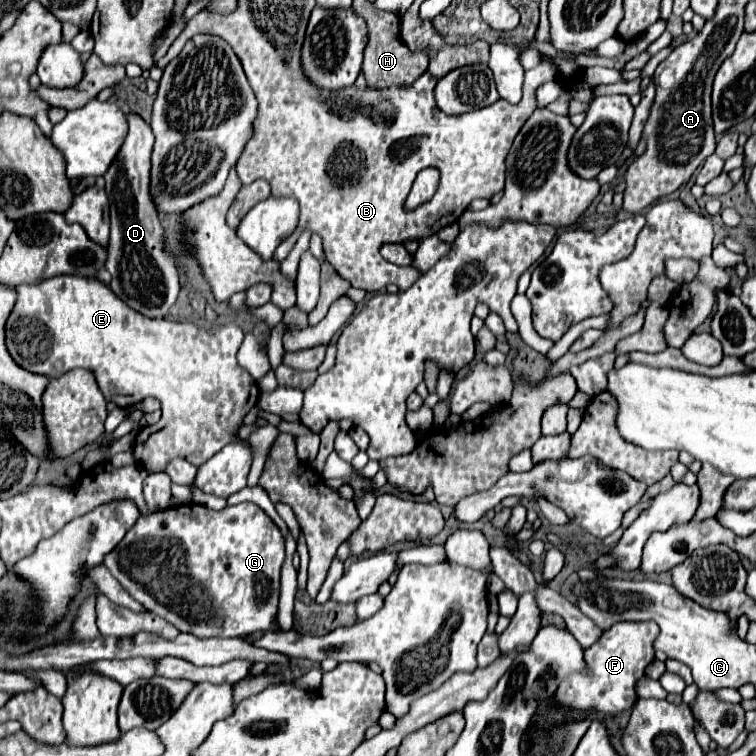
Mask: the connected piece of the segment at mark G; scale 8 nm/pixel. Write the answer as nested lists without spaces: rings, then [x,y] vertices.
[[[183,504],[183,506],[175,506],[175,508],[171,506],[163,512],[155,512],[145,518],[139,518],[137,524],[129,530],[129,534],[125,534],[125,538],[121,540],[121,546],[117,546],[117,550],[113,550],[113,554],[109,554],[109,558],[105,558],[105,566],[109,568],[113,578],[117,578],[117,582],[129,592],[131,598],[135,598],[139,604],[143,604],[143,608],[147,612],[153,612],[153,614],[161,616],[163,620],[171,622],[179,632],[187,632],[197,638],[241,638],[241,636],[247,636],[253,632],[279,632],[277,604],[279,604],[279,572],[281,572],[283,560],[285,560],[285,542],[283,542],[281,530],[255,504],[227,506],[221,512],[213,512],[201,504]]]

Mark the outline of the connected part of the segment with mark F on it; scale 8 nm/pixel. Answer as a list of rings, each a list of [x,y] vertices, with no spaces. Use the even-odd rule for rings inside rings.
[[[655,622],[613,624],[589,650],[585,650],[585,664],[589,672],[569,674],[557,690],[557,702],[563,708],[571,708],[571,710],[593,708],[601,714],[611,714],[611,716],[629,710],[637,700],[635,696],[637,680],[645,674],[645,668],[655,660],[653,640],[657,638],[657,634],[659,630]]]

